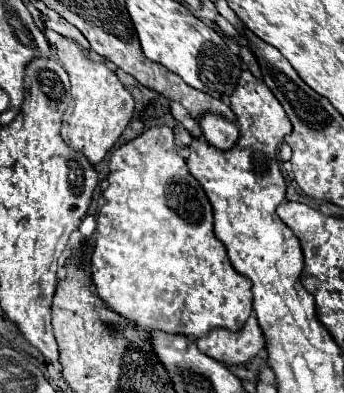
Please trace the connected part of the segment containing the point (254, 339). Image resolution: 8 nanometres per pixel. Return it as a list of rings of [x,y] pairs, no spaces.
[[[249,316],[241,330],[231,332],[227,328],[213,328],[209,334],[197,340],[197,346],[203,354],[231,366],[245,364],[247,360],[259,356],[265,348],[265,338],[257,324],[257,318]]]

